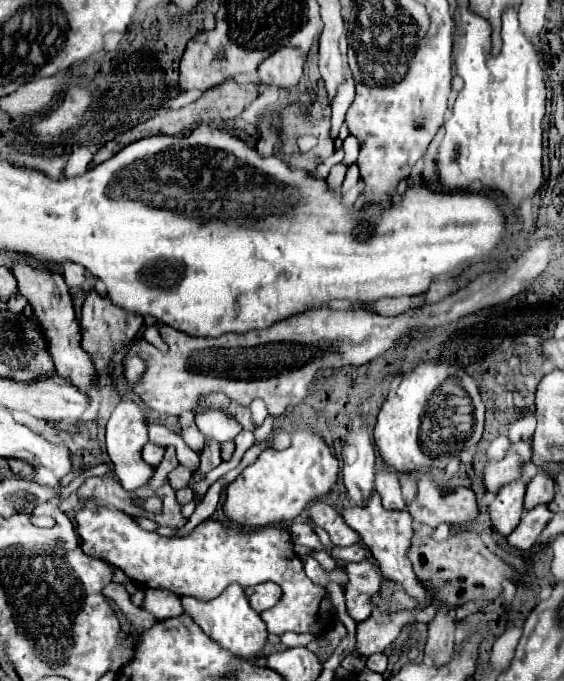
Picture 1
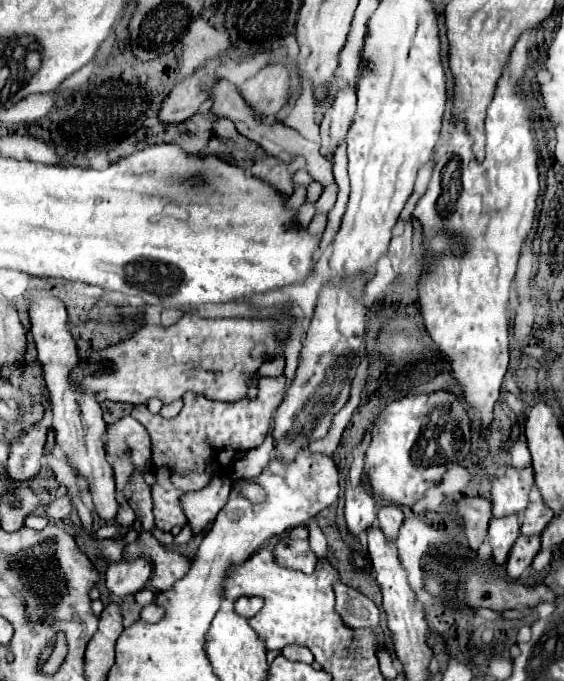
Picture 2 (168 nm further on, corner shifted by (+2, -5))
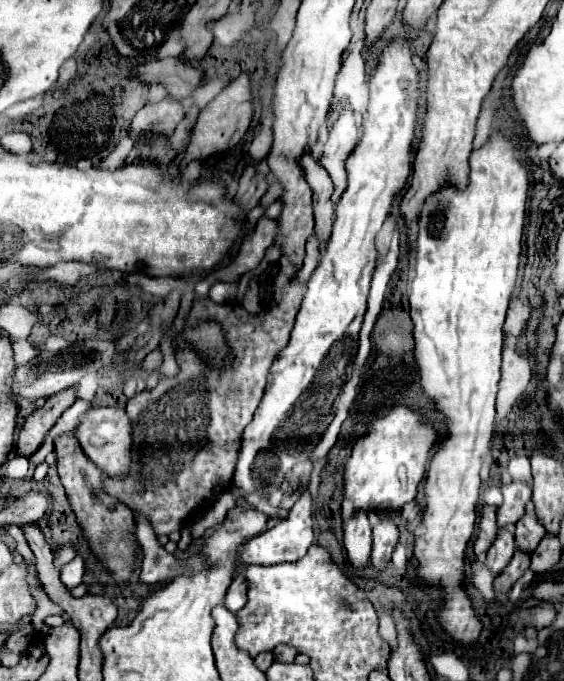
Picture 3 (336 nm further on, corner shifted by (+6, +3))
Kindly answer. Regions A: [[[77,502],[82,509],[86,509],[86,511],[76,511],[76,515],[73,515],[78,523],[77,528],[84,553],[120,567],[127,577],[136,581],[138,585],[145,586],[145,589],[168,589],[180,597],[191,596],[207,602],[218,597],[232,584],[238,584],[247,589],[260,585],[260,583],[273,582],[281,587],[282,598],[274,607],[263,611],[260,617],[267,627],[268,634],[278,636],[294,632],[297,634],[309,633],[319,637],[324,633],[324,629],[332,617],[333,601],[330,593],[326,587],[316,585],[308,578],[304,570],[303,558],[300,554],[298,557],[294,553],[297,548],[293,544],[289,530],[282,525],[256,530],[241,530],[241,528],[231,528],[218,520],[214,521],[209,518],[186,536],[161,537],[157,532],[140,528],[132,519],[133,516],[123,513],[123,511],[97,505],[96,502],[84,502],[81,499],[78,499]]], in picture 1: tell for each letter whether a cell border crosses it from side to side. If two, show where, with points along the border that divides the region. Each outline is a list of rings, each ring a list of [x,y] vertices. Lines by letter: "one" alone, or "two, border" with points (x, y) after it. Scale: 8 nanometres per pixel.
A: one

